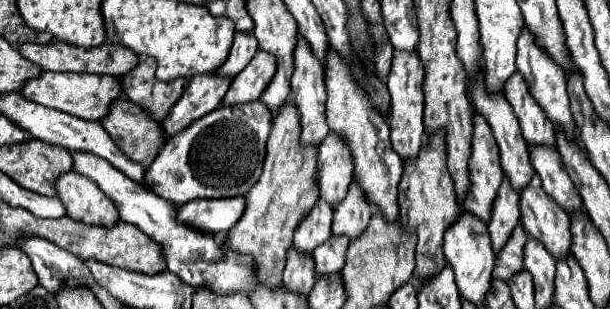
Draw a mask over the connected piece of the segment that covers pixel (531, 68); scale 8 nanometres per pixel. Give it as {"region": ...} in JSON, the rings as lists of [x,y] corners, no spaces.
{"region":[[[526,26],[522,28],[520,40],[516,44],[518,44],[516,68],[526,78],[528,86],[532,90],[532,96],[546,110],[548,118],[554,124],[560,124],[568,136],[574,136],[574,120],[572,120],[572,114],[570,114],[570,100],[568,100],[568,94],[566,94],[566,72],[548,56],[548,52],[536,42],[536,38],[530,36],[530,32],[528,32]]]}

